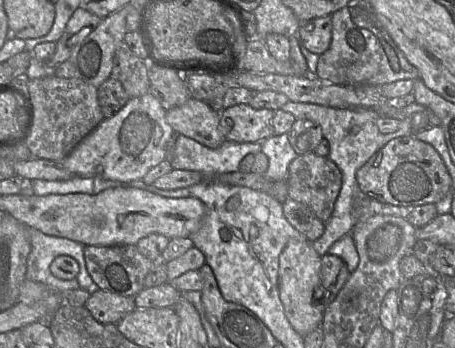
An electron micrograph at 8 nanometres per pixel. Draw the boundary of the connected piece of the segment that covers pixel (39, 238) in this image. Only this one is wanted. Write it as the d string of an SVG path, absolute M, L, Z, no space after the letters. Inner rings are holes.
M29 226L27 229L31 251L27 259L26 279L45 284L60 292L68 292L79 287L91 293L99 289L88 273L84 245L70 239L46 235ZM60 255L71 256L78 262L80 270L76 279L62 280L51 273L50 265Z

